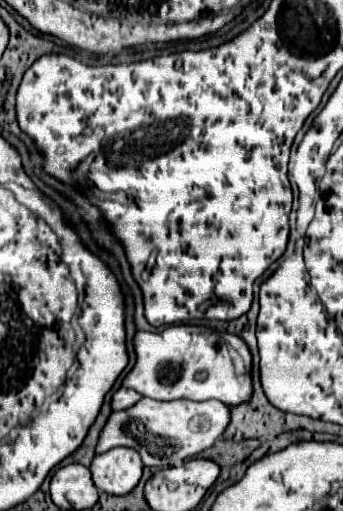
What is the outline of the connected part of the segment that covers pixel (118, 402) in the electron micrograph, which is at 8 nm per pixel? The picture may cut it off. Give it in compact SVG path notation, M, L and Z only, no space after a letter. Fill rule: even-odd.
M121 387L121 389L115 393L115 397L113 397L113 401L111 401L111 407L113 407L113 411L129 409L129 407L135 405L139 399L141 399L141 395L139 395L135 389L125 389L125 387Z

